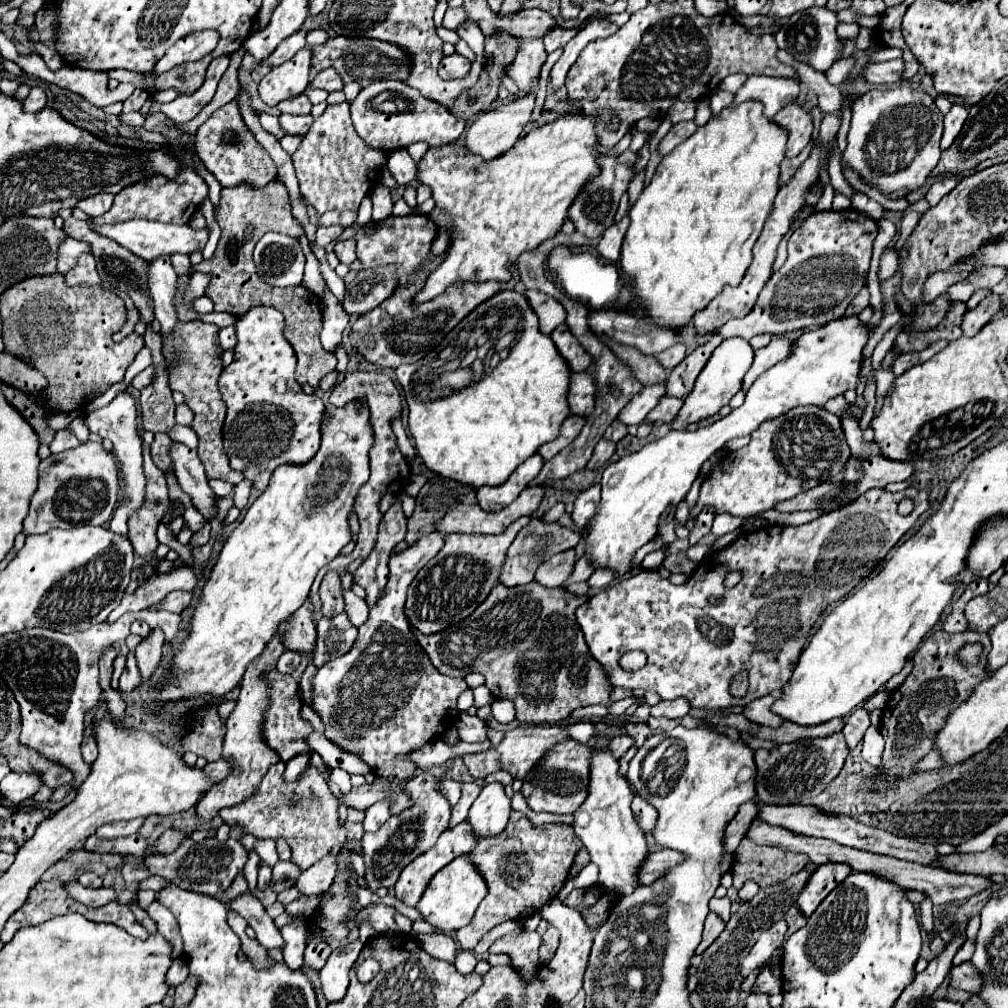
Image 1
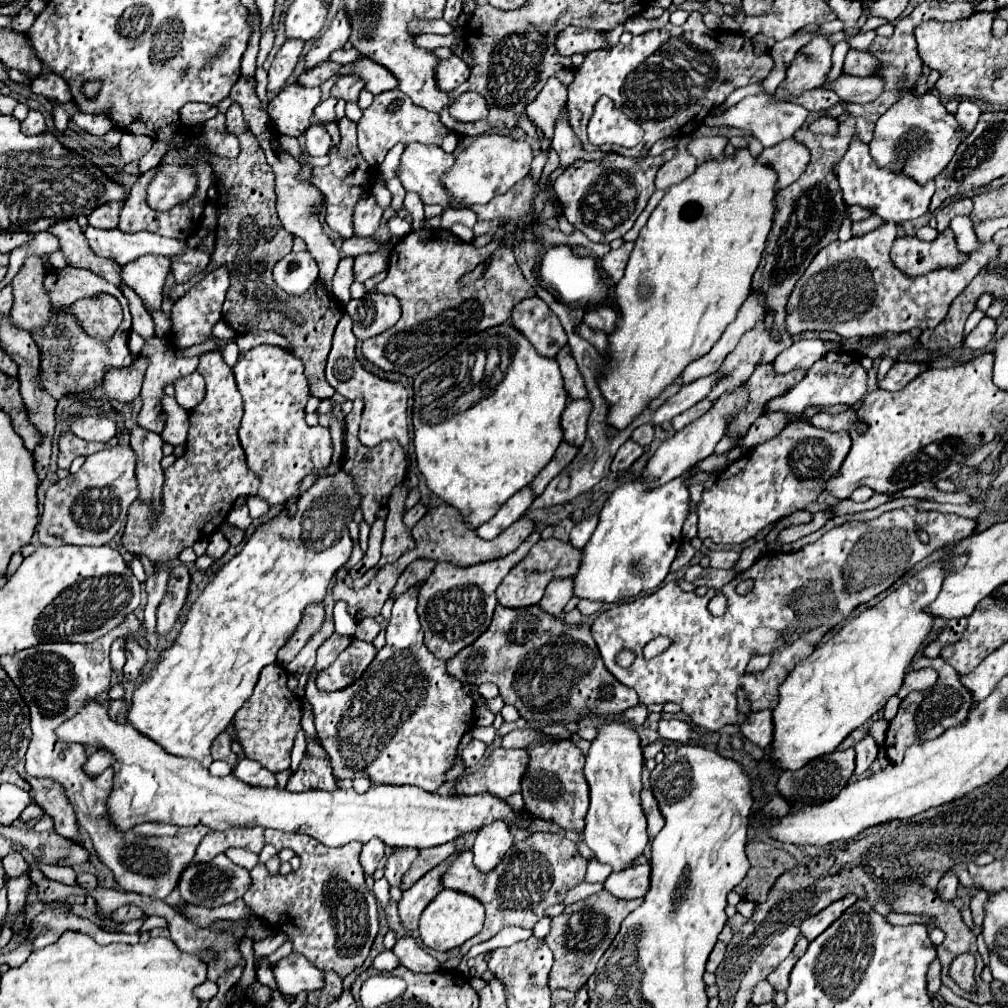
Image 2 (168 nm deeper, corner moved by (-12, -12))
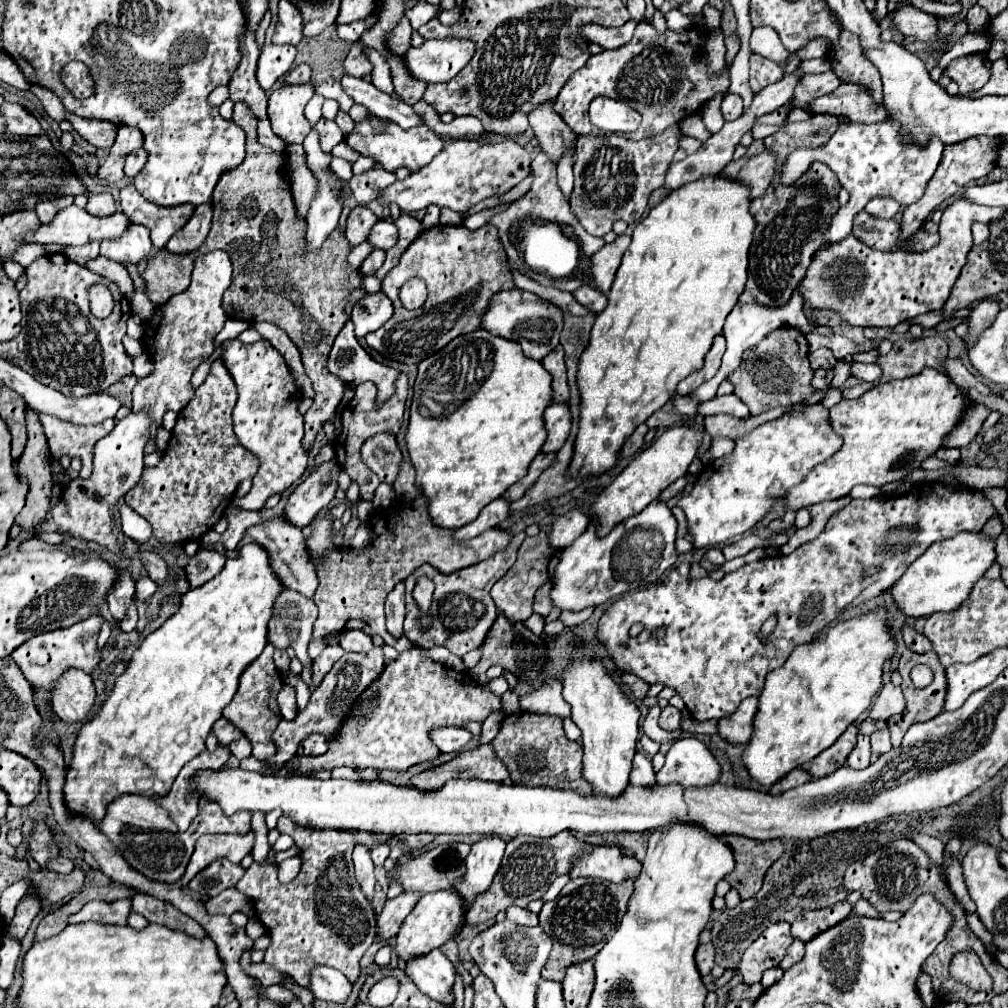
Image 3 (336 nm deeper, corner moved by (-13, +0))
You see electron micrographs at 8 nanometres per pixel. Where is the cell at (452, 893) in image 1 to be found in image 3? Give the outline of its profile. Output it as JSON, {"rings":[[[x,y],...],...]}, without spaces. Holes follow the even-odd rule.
{"rings":[[[444,890],[444,892],[432,892],[432,894],[424,894],[418,904],[414,906],[414,910],[406,916],[406,920],[402,922],[398,934],[396,934],[396,946],[394,952],[398,956],[398,960],[412,960],[418,956],[426,956],[428,952],[440,948],[442,944],[446,944],[456,928],[460,926],[460,920],[464,918],[464,906],[462,900],[456,892],[452,890]]]}

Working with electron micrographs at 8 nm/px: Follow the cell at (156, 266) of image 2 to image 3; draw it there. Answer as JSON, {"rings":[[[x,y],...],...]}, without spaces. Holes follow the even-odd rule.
{"rings":[[[132,224],[132,228],[128,228],[128,232],[124,232],[124,236],[120,236],[120,240],[104,240],[100,254],[108,256],[120,264],[138,264],[142,258],[146,258],[152,250],[152,242],[150,242],[150,234],[148,228]]]}

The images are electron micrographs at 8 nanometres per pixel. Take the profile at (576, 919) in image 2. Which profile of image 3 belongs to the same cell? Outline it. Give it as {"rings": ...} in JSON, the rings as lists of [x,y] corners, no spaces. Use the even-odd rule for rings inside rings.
{"rings":[[[576,878],[570,880],[554,900],[546,902],[538,916],[540,928],[552,940],[552,952],[548,964],[542,968],[542,978],[562,982],[568,966],[594,958],[596,952],[600,952],[600,948],[614,936],[618,928],[618,912],[622,918],[632,890],[632,880],[624,880],[624,884],[612,884],[596,878]]]}

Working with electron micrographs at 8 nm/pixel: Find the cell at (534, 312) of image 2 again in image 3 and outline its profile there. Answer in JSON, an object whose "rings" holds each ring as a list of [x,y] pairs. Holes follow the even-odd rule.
{"rings":[[[512,288],[512,290],[504,290],[504,292],[492,296],[492,300],[488,302],[488,310],[482,316],[480,328],[494,332],[494,336],[504,336],[506,340],[516,340],[522,346],[524,356],[528,356],[532,360],[542,360],[560,342],[562,310],[532,292]]]}

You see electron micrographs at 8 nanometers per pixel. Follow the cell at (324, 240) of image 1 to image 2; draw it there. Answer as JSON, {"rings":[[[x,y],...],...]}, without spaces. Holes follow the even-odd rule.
{"rings":[[[353,236],[353,238],[343,240],[341,252],[343,252],[345,256],[355,258],[355,256],[359,256],[359,254],[371,254],[371,252],[375,252],[377,246],[379,246],[379,242],[373,240],[373,238],[357,238],[357,236]]]}

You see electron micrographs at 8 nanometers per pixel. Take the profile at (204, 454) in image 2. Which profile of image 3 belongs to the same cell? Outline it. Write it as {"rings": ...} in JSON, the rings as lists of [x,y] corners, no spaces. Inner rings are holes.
{"rings":[[[214,360],[204,384],[178,414],[178,422],[172,430],[176,442],[168,444],[156,466],[144,468],[140,484],[124,496],[124,502],[150,522],[152,534],[160,542],[178,544],[184,540],[198,540],[224,516],[236,486],[244,478],[254,478],[258,472],[256,456],[238,442],[232,430],[232,408],[236,398],[238,392],[232,376],[222,360]]]}

